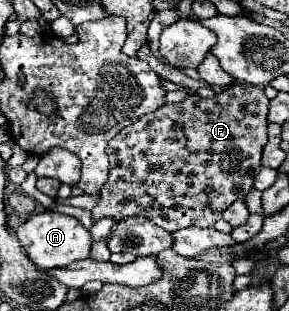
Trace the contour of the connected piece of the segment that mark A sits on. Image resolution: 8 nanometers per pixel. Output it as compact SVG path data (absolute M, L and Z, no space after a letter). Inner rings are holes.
M58 212L34 214L24 224L18 226L16 234L18 234L22 246L26 248L28 258L44 270L64 268L76 260L84 260L90 256L90 246L92 246L90 232L76 218L66 216L66 214L58 214Z

